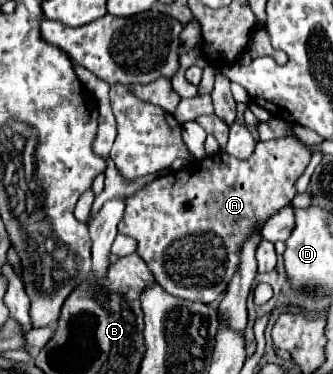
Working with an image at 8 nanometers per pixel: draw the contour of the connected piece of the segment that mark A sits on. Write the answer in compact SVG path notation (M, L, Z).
M202 115L196 117L196 123L206 133L212 133L216 141L220 141L220 153L192 161L180 171L162 175L136 195L128 197L124 217L118 223L118 231L138 241L136 253L146 261L156 283L160 283L170 295L210 305L218 295L226 291L228 281L238 267L240 245L248 237L250 227L254 223L264 223L294 199L294 183L306 169L310 151L296 137L280 137L272 141L258 141L250 159L240 161L224 151L224 143L228 141L228 125L222 119L216 115Z

